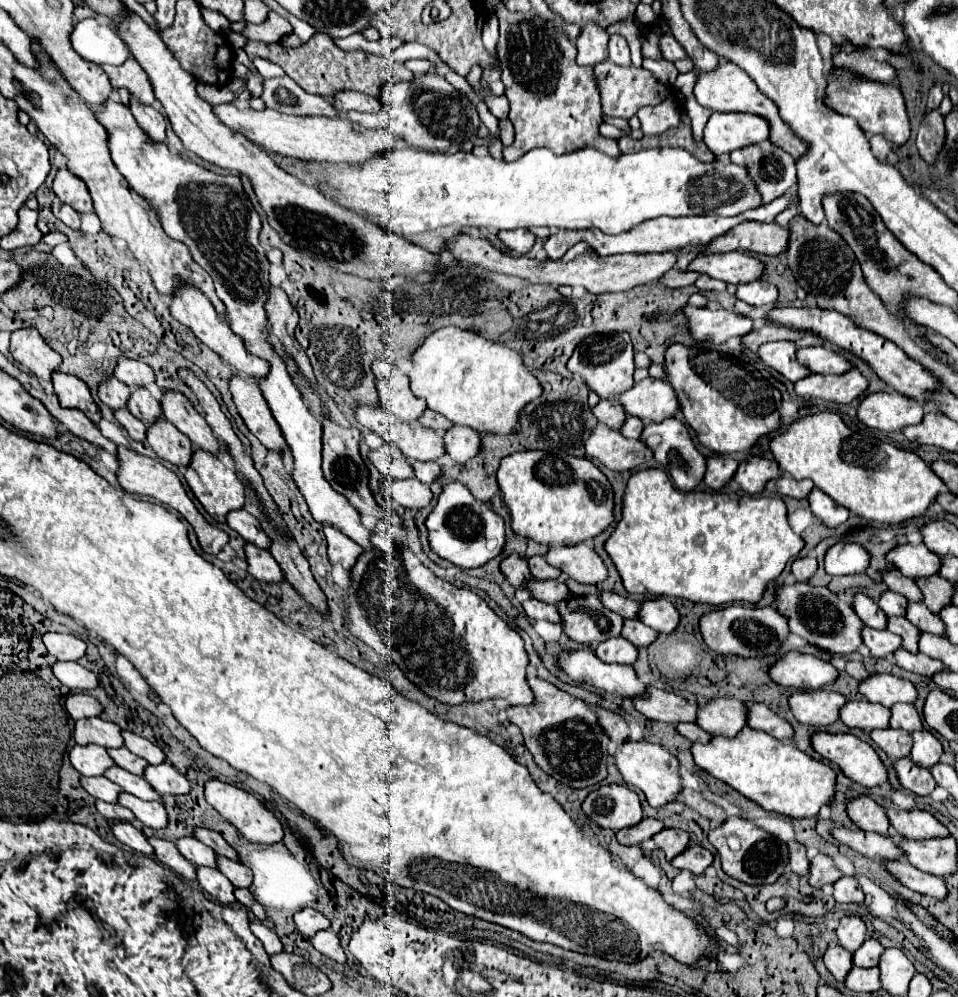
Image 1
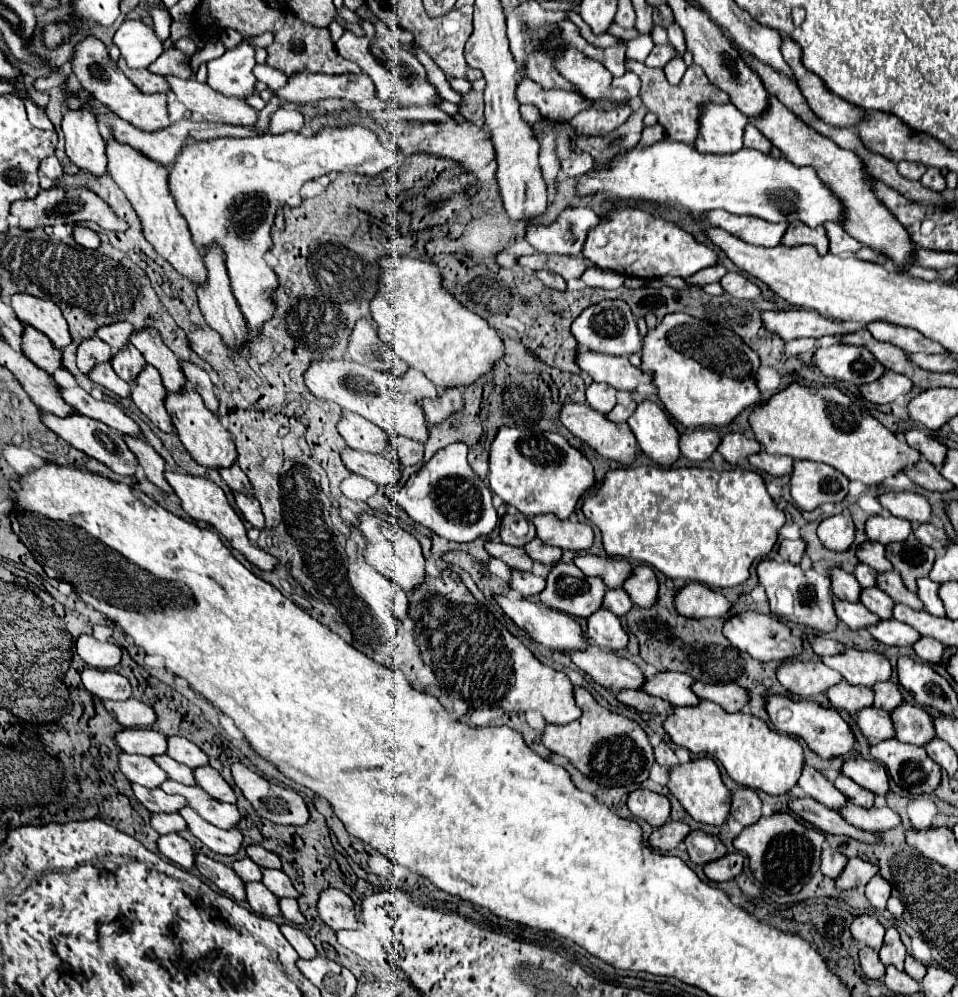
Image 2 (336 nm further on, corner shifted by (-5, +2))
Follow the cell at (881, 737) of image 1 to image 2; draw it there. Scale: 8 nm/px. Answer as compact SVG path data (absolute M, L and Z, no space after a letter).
M868 706L868 708L862 708L858 712L858 718L856 718L862 734L868 738L870 744L878 744L882 740L890 740L890 738L896 738L894 734L894 724L888 716L888 712L876 708L876 706Z

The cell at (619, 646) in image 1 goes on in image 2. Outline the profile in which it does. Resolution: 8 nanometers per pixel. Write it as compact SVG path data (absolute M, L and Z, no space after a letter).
M598 610L588 618L588 636L600 646L602 650L616 652L624 650L628 646L628 634L624 632L620 618L616 614L610 614L610 610Z

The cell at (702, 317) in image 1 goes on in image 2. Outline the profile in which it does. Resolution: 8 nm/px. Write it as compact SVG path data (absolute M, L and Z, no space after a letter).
M768 310L760 316L766 330L782 340L794 340L802 336L840 336L848 332L840 322L822 318L812 310Z

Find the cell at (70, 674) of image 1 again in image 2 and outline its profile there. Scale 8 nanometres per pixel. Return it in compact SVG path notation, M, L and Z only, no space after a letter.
M86 666L82 670L82 684L90 694L102 700L128 700L132 696L130 682L112 670L98 670Z

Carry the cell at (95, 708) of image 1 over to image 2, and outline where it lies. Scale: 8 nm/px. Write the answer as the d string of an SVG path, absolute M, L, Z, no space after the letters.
M134 698L114 702L114 700L104 700L104 708L112 714L112 718L122 724L124 728L138 728L138 726L152 726L156 722L156 714L150 706L144 702L138 702Z

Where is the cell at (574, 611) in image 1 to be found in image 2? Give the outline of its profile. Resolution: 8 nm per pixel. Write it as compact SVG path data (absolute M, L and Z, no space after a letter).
M558 562L546 578L546 588L540 594L540 600L552 610L576 618L590 618L590 614L602 608L604 594L606 586L602 578L588 578L574 564Z

